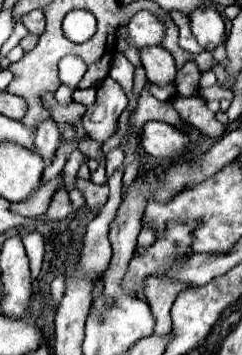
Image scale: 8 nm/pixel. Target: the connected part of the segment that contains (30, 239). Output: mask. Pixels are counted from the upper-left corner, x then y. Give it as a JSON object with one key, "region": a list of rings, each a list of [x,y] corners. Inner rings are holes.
{"region":[[[30,232],[22,238],[26,254],[30,258],[30,270],[32,276],[40,274],[40,266],[42,266],[42,258],[44,258],[44,238],[38,232]]]}

